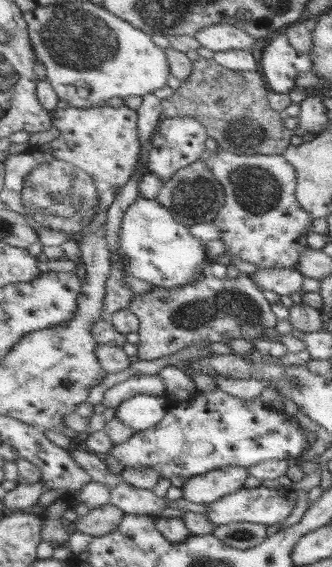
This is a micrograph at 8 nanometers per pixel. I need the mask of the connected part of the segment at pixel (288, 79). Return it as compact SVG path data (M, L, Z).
M284 32L278 33L262 49L260 71L270 91L290 93L296 87L298 73L312 73L312 68L315 68L315 63L310 55L297 51Z

